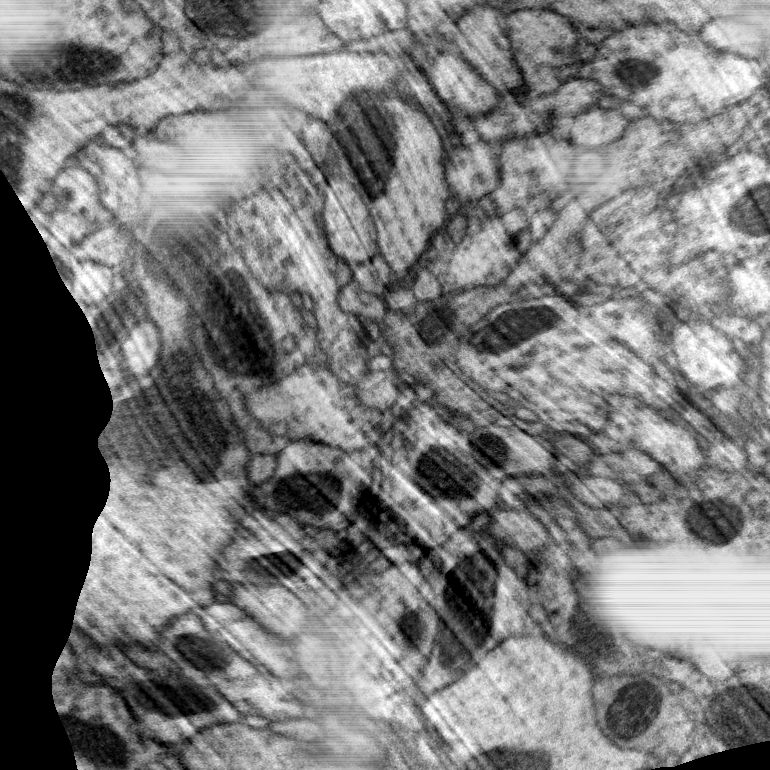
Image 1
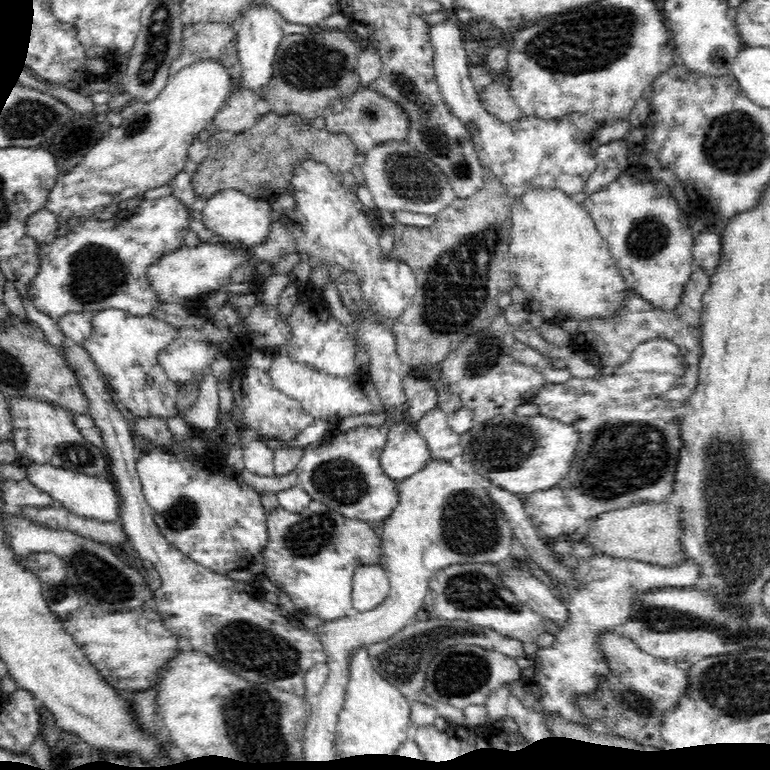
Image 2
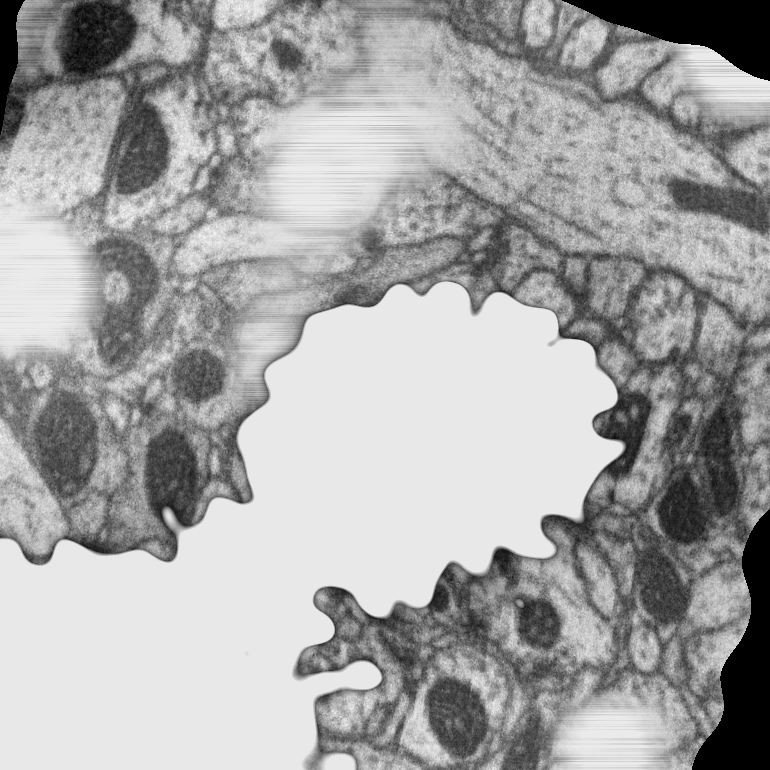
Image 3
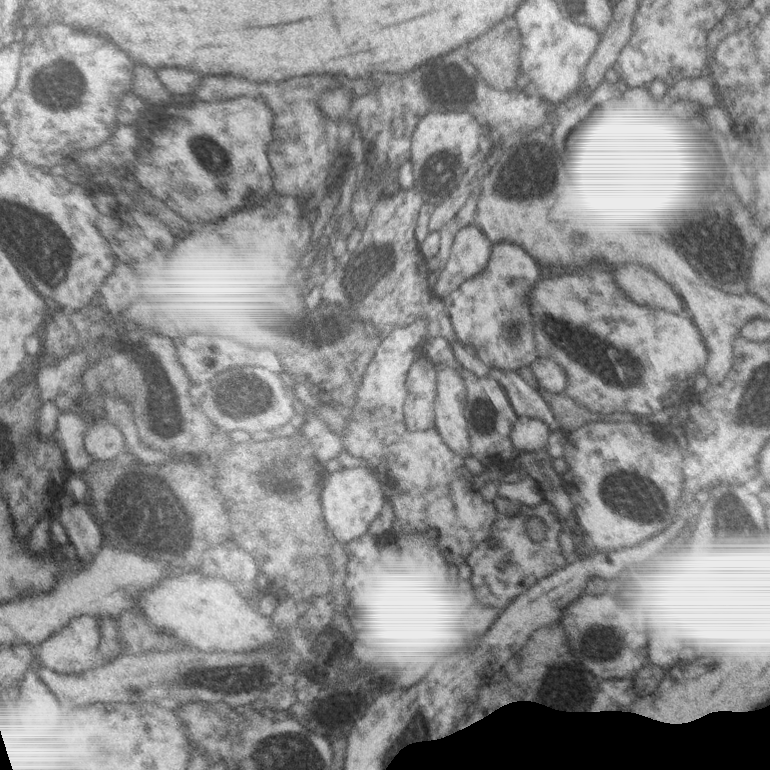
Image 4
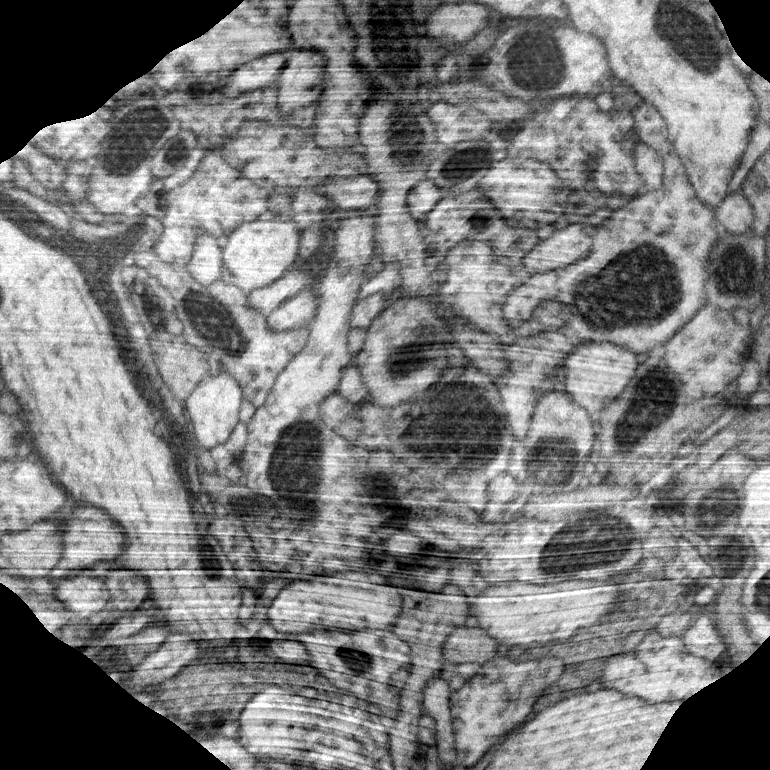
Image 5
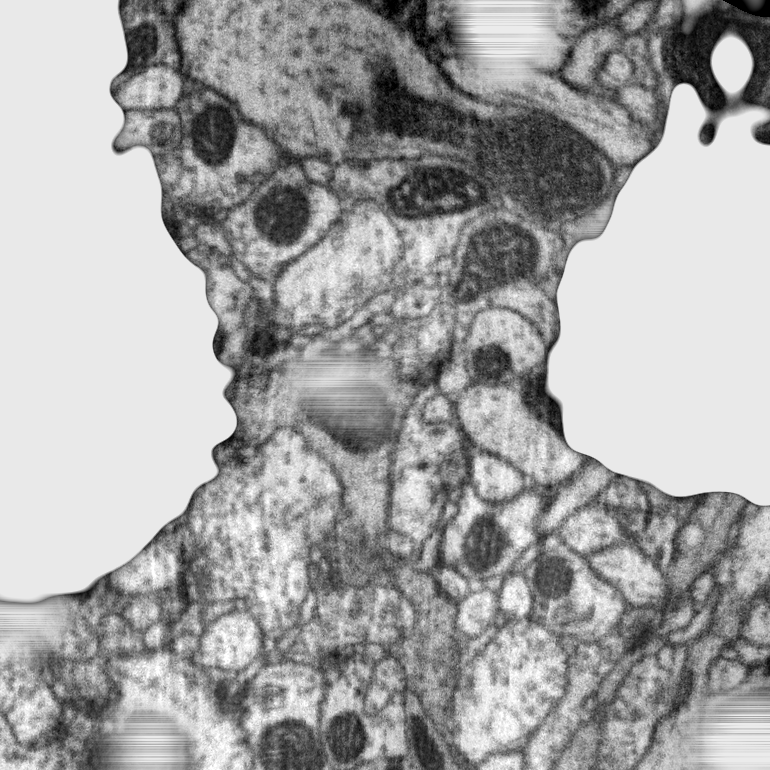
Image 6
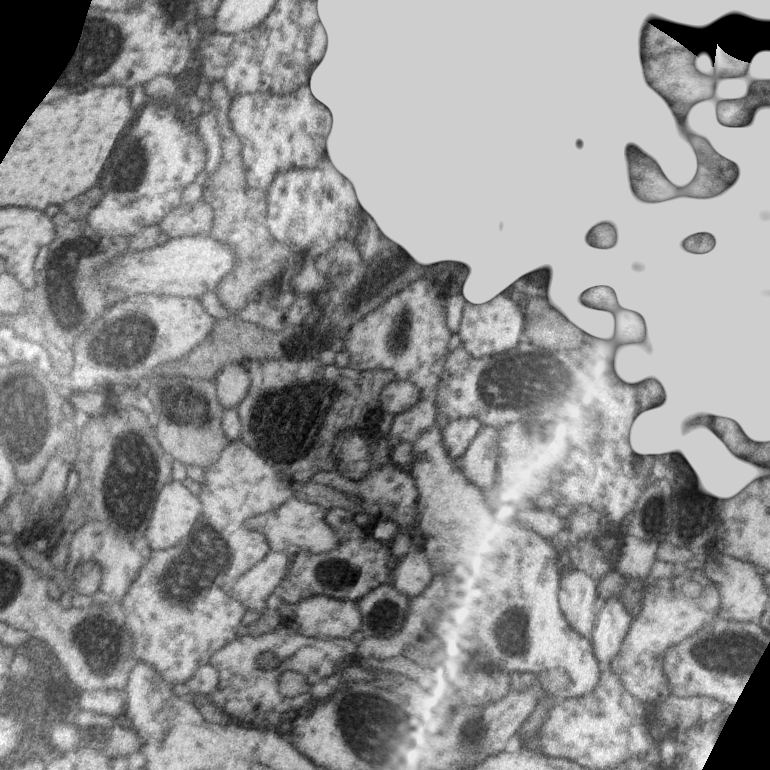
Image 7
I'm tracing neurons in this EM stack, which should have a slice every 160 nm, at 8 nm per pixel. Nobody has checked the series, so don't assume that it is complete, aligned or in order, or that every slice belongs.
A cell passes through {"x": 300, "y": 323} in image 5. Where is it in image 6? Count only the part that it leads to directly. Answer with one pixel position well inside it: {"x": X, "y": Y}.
{"x": 494, "y": 477}

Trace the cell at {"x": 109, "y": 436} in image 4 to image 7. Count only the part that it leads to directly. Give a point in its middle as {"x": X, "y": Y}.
{"x": 8, "y": 291}

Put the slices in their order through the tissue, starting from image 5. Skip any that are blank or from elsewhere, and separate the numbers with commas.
5, 7, 3, 4, 2, 6, 1

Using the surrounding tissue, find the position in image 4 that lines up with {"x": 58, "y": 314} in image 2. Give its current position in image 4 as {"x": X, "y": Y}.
{"x": 498, "y": 634}

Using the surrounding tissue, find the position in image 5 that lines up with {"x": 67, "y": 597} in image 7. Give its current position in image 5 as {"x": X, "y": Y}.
{"x": 748, "y": 331}

